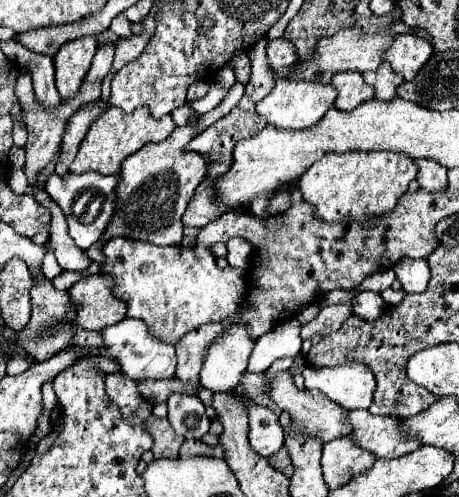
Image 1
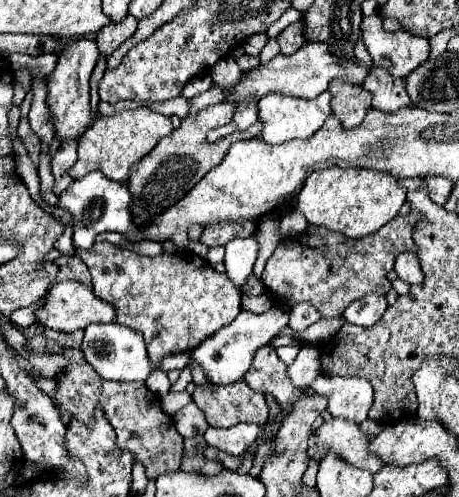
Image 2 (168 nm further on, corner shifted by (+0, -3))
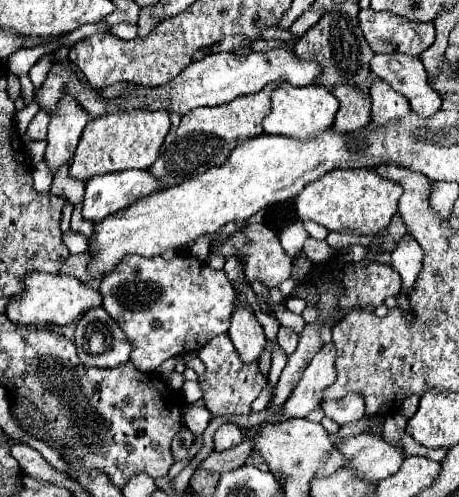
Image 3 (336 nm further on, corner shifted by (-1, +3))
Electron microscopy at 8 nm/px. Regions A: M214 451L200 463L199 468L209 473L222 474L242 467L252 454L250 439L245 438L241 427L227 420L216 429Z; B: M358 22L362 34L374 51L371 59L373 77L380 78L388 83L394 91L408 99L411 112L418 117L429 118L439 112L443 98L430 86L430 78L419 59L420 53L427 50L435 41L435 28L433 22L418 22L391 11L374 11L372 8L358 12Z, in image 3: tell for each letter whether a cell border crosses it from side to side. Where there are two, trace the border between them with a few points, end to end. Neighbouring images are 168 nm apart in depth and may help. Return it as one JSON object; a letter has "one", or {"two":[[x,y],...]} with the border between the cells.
{"A":{"two":[[245,438],[227,450],[214,451]]},"B":{"two":[[375,54],[396,52],[418,56]]}}

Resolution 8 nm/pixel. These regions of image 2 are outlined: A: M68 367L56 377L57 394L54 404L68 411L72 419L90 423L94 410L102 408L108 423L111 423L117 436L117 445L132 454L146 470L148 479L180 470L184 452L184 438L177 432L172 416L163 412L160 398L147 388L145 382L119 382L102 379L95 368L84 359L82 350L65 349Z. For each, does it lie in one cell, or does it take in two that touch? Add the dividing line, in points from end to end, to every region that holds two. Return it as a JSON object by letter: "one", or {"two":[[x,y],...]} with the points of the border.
{"A":"one"}

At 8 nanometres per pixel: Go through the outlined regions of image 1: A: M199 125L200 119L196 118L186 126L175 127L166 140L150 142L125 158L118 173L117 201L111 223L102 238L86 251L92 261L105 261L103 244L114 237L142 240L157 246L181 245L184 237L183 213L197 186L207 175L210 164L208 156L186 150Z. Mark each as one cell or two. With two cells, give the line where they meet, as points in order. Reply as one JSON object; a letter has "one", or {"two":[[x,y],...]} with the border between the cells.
{"A":"one"}

